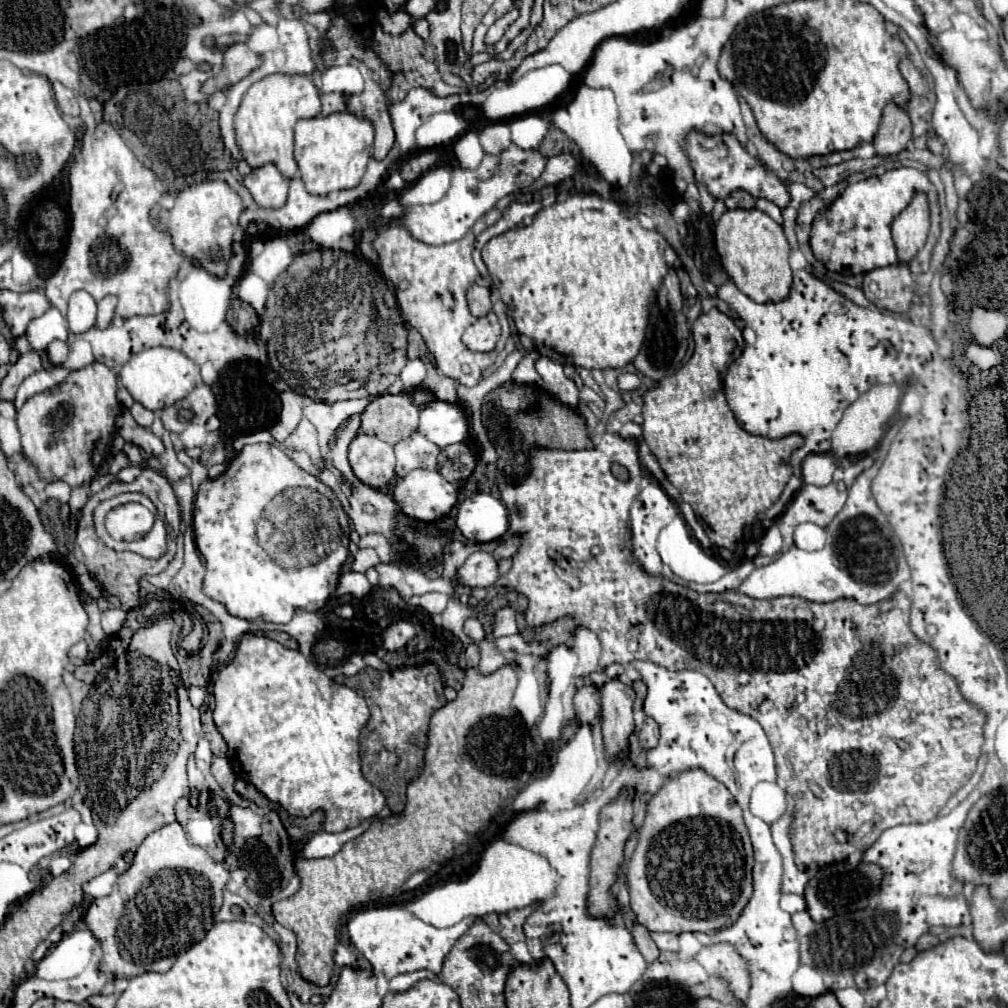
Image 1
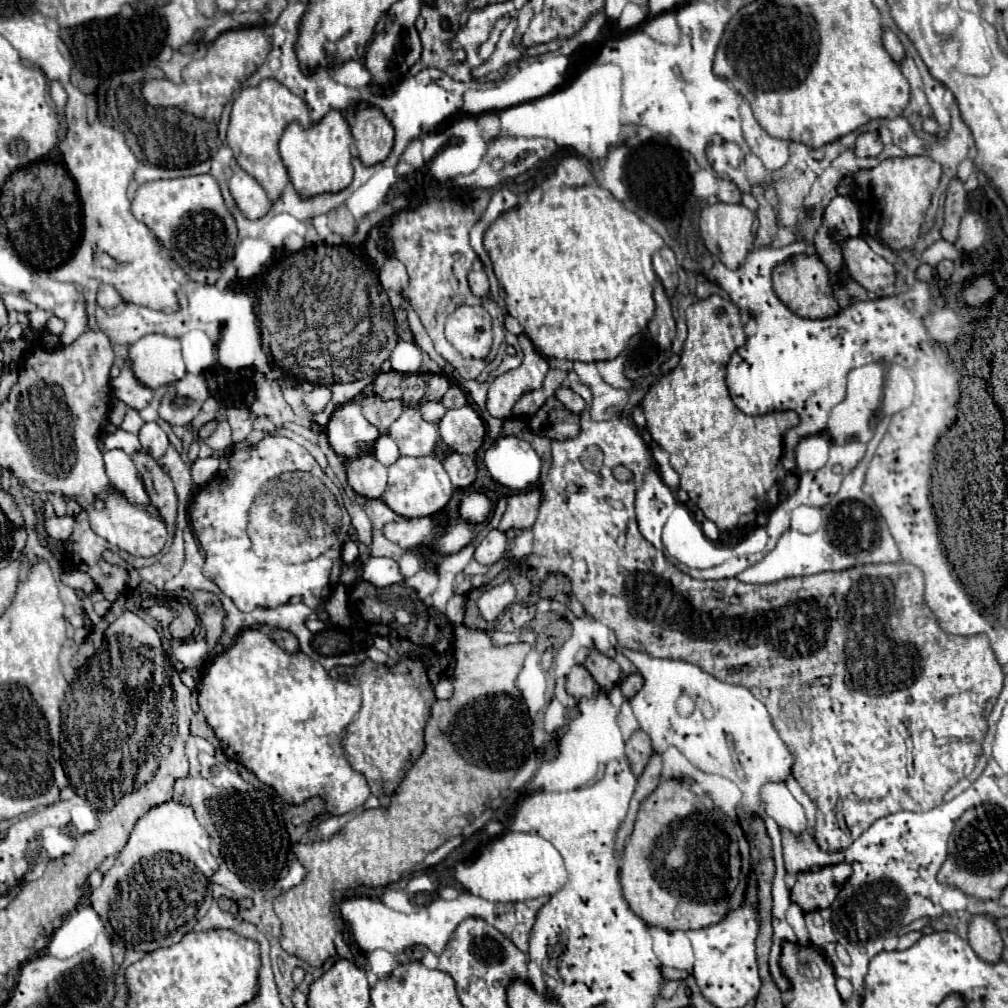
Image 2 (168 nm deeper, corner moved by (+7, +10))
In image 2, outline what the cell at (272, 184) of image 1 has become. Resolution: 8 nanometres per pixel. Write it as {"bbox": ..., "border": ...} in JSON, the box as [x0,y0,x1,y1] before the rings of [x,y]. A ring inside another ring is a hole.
{"bbox":[230,170,272,220],"border":[[[236,170],[230,178],[230,192],[238,204],[238,208],[248,216],[250,220],[256,220],[264,216],[272,208],[272,200],[268,192],[262,188],[258,180],[254,180],[244,170]]]}

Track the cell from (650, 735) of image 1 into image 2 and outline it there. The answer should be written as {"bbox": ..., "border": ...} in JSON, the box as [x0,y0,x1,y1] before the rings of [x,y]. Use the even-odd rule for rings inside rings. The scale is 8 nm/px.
{"bbox":[626,730,652,776],"border":[[[636,730],[628,740],[626,740],[626,756],[632,764],[632,770],[636,772],[636,776],[642,774],[642,770],[646,768],[648,760],[652,754],[652,742],[650,736],[644,730]]]}

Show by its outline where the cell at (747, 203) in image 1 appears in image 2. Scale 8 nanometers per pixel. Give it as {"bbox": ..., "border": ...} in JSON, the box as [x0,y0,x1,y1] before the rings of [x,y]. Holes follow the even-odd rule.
{"bbox":[718,180,742,204],"border":[[[718,180],[718,200],[726,202],[726,204],[738,204],[742,198],[742,192],[738,190],[738,186],[730,180]]]}

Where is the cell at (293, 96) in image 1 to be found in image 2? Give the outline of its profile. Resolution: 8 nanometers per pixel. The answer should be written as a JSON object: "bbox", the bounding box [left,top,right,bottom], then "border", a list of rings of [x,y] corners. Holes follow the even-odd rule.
{"bbox":[228,78,312,200],"border":[[[266,78],[254,88],[244,88],[238,98],[234,100],[232,112],[230,112],[230,126],[228,126],[228,144],[234,152],[234,158],[238,166],[242,166],[250,176],[256,176],[268,192],[272,192],[272,200],[280,196],[280,192],[288,184],[288,170],[280,158],[278,142],[284,132],[284,128],[292,122],[304,124],[308,128],[312,124],[308,114],[308,104],[304,98],[290,92],[284,84]]]}

